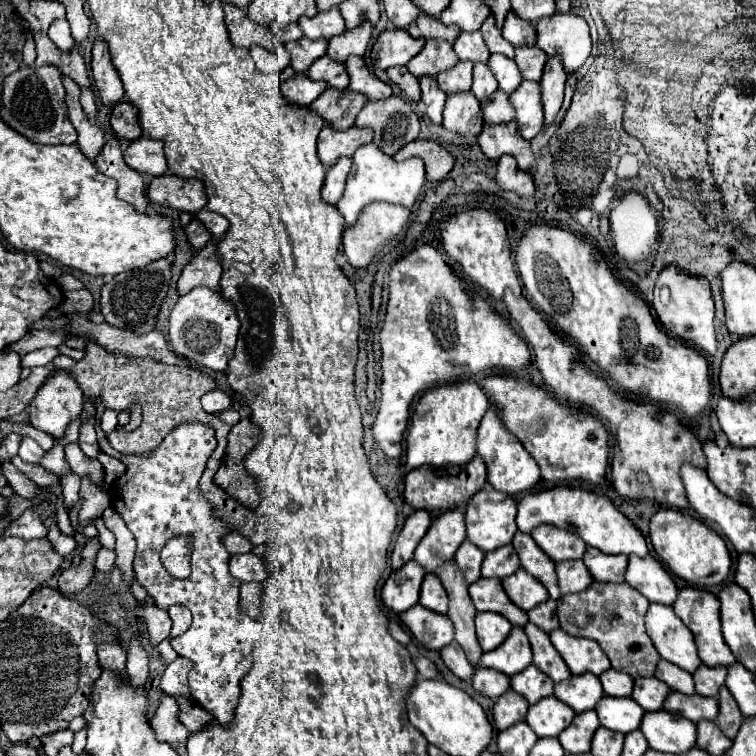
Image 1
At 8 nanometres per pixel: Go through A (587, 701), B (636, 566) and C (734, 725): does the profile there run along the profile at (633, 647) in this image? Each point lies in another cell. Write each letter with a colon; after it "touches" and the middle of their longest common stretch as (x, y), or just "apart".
A: apart
B: touches (638, 591)
C: apart

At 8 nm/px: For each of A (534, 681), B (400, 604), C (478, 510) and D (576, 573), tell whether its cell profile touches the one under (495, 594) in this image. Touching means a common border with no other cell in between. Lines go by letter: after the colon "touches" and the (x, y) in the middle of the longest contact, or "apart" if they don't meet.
A: apart
B: apart
C: apart
D: apart

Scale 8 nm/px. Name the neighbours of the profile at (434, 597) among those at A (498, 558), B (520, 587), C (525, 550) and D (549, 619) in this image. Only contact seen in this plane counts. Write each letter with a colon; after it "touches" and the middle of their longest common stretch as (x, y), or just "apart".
A: apart
B: apart
C: apart
D: apart

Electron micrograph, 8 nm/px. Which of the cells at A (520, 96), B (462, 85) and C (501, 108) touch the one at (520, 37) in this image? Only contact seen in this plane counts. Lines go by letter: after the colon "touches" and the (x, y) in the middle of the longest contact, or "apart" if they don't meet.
A: apart
B: apart
C: apart

